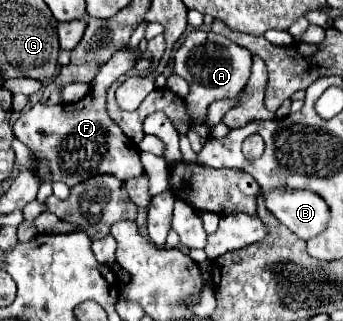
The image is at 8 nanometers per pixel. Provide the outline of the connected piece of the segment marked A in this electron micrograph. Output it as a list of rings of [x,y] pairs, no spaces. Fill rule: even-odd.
[[[195,29],[187,35],[183,45],[175,53],[173,69],[179,77],[187,79],[191,87],[191,93],[185,97],[185,107],[187,107],[187,113],[191,115],[191,125],[205,123],[207,107],[213,101],[235,97],[247,85],[247,79],[251,75],[251,63],[253,63],[251,53],[247,49],[233,45],[229,39],[217,33]]]

